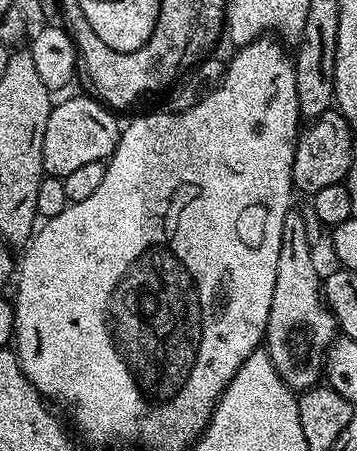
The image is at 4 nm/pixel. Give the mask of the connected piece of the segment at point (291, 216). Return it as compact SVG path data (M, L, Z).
M292 210L285 214L281 254L277 258L277 286L273 286L273 306L269 306L265 350L277 374L281 374L292 390L306 390L320 383L324 375L324 355L336 338L335 316L321 295L321 273L315 269L315 260L311 257L307 224L298 210Z

